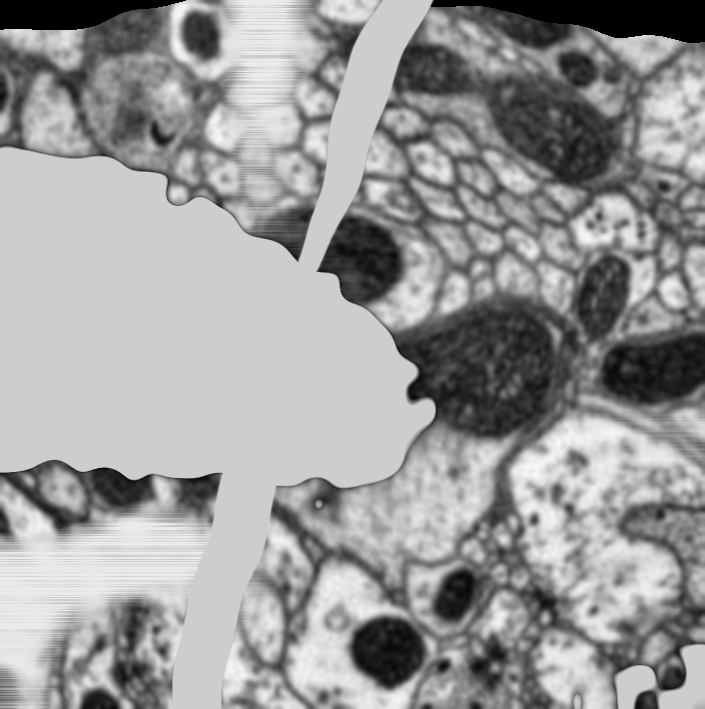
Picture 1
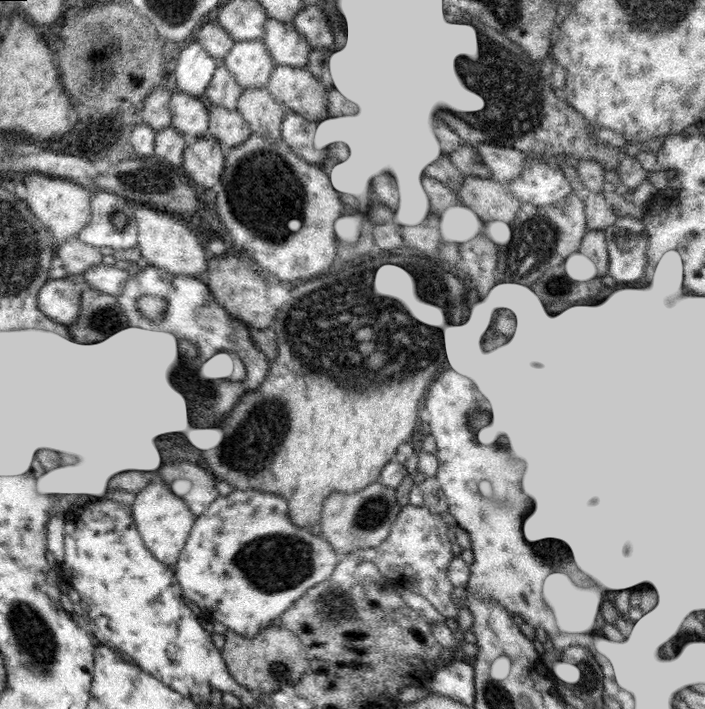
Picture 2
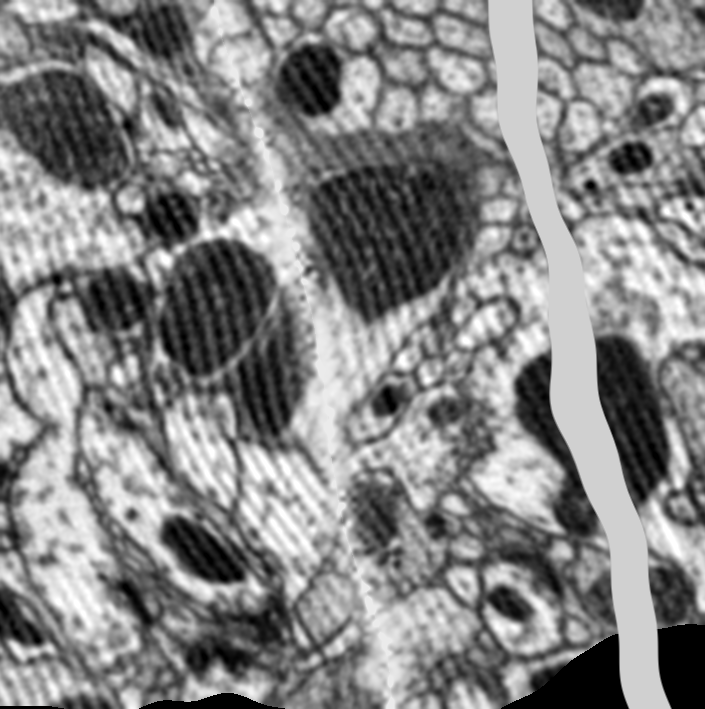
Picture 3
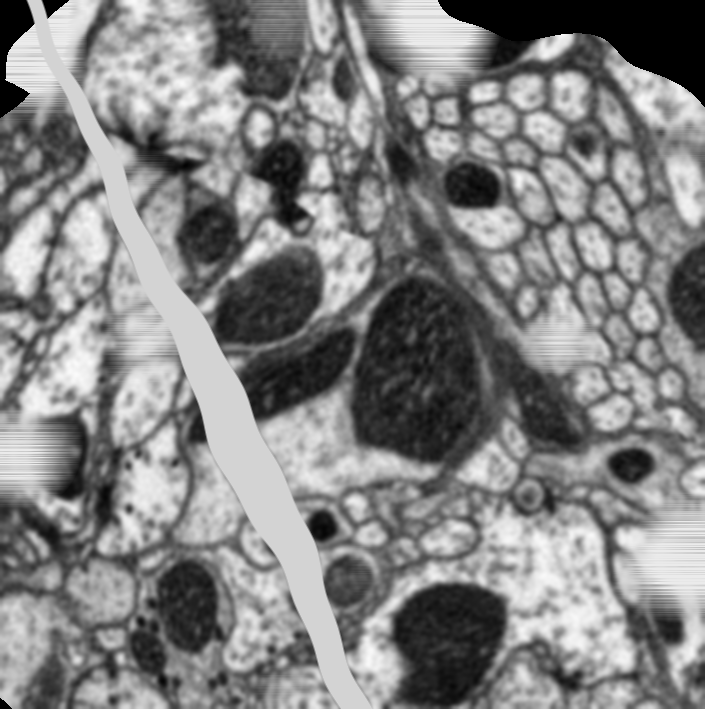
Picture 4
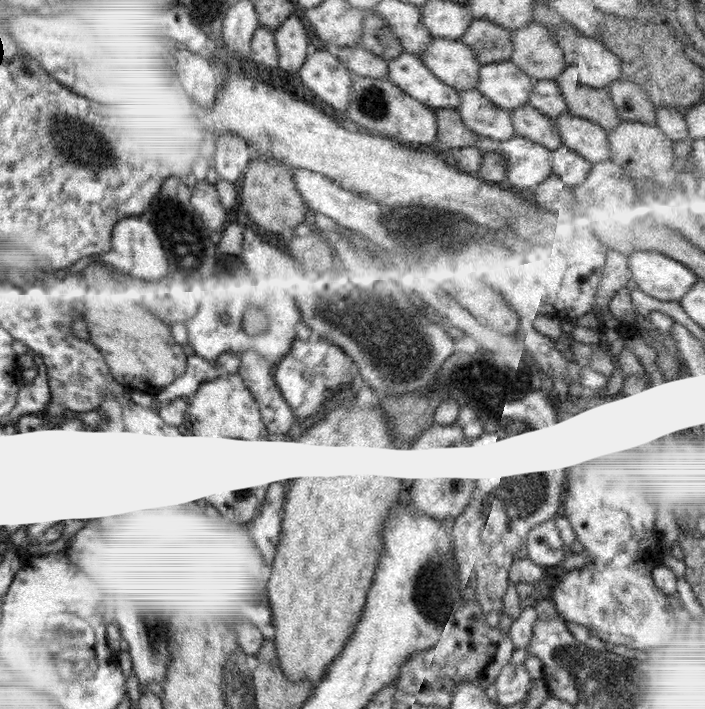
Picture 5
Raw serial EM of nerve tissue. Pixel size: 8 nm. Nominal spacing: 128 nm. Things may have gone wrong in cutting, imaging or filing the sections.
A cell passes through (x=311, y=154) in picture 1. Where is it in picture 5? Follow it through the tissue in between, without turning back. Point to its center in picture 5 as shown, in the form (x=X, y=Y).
(x=448, y=60)

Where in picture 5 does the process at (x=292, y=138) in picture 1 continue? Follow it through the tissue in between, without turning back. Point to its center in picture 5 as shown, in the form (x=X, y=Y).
(x=404, y=18)

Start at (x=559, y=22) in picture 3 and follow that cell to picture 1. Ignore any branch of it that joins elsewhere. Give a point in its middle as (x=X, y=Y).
(x=509, y=176)

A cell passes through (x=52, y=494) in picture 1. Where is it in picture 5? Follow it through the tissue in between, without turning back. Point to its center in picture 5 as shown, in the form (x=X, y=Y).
(x=140, y=352)

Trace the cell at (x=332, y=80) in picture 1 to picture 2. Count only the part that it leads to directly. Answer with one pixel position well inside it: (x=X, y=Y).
(x=311, y=24)

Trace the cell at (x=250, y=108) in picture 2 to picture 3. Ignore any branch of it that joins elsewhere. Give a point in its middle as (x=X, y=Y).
(x=311, y=10)

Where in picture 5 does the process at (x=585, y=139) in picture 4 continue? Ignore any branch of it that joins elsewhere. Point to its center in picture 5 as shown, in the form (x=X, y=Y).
(x=445, y=20)

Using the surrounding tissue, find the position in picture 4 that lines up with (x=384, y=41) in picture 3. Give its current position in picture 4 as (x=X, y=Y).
(x=537, y=228)

